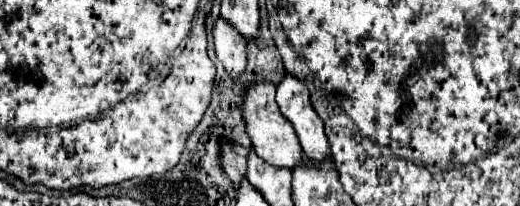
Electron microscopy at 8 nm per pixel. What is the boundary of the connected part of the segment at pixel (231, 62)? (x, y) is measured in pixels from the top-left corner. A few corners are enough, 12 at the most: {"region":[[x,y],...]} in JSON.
{"region":[[223,17],[213,27],[217,59],[233,79],[247,65],[243,35]]}

